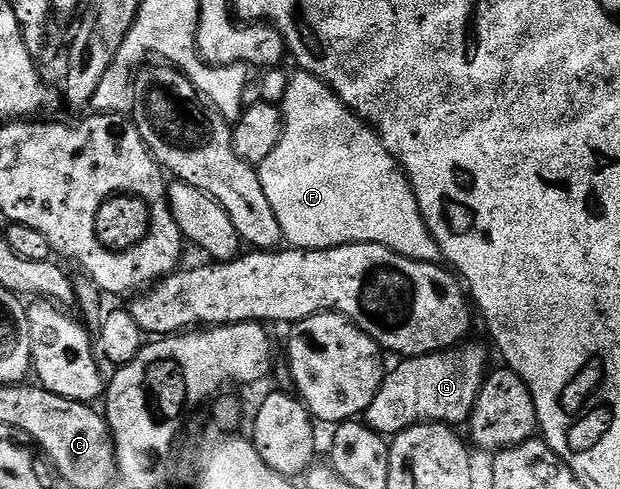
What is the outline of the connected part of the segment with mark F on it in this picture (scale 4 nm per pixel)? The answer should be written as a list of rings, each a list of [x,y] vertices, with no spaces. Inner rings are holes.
[[[296,70],[294,74],[288,78],[287,88],[283,94],[283,102],[281,104],[281,110],[283,112],[281,141],[277,145],[277,149],[273,149],[273,153],[269,153],[269,157],[265,157],[265,161],[258,164],[257,167],[259,180],[261,181],[261,189],[265,189],[265,197],[269,197],[269,205],[273,205],[273,213],[277,213],[277,221],[281,225],[281,233],[283,234],[284,240],[292,248],[300,251],[324,251],[330,247],[340,247],[346,243],[376,243],[393,253],[397,253],[401,257],[409,257],[413,261],[439,263],[441,259],[439,246],[433,241],[433,237],[421,217],[421,209],[417,205],[417,199],[411,188],[411,183],[407,180],[407,174],[403,172],[399,162],[389,153],[389,149],[385,149],[385,145],[380,141],[374,129],[364,122],[364,120],[360,119],[359,116],[353,114],[331,92],[330,87],[327,87],[315,75],[301,70]]]

